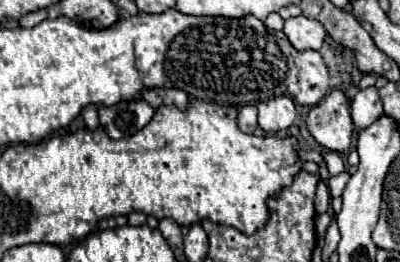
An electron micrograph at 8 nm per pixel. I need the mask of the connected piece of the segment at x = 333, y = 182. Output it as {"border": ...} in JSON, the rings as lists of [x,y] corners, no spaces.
{"border":[[[320,163],[320,177],[322,177],[322,179],[324,179],[324,183],[328,185],[328,189],[330,189],[332,197],[340,197],[340,195],[342,195],[342,189],[346,187],[346,181],[350,179],[350,173],[348,173],[348,171],[342,171],[340,175],[332,177],[332,175],[328,173],[326,163]]]}

